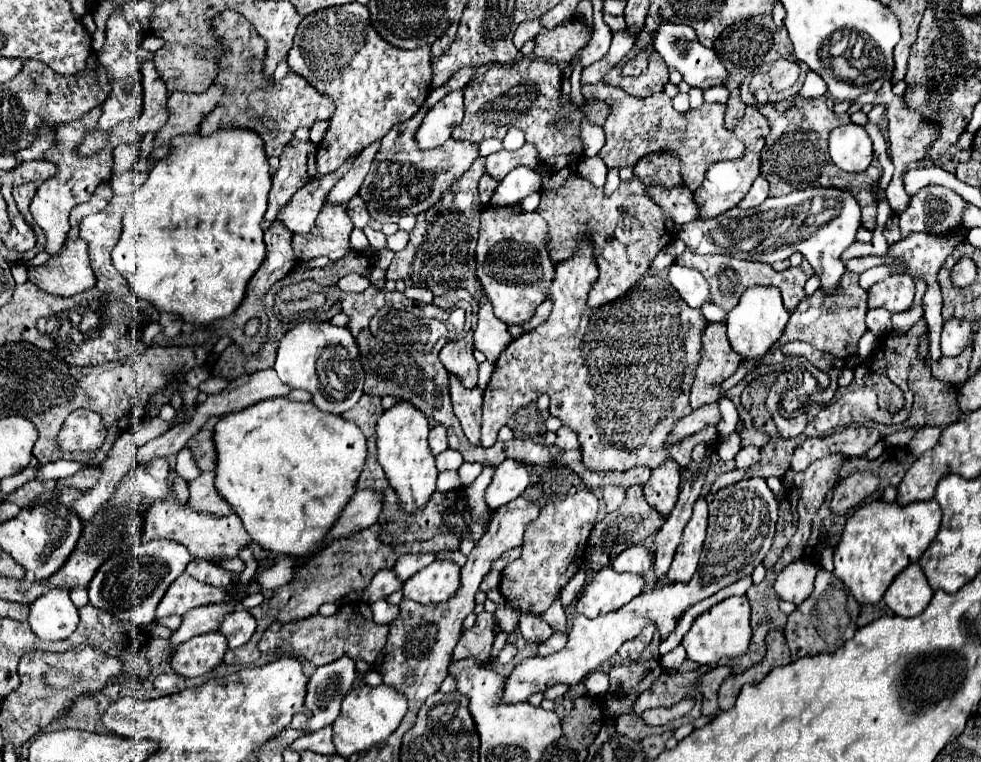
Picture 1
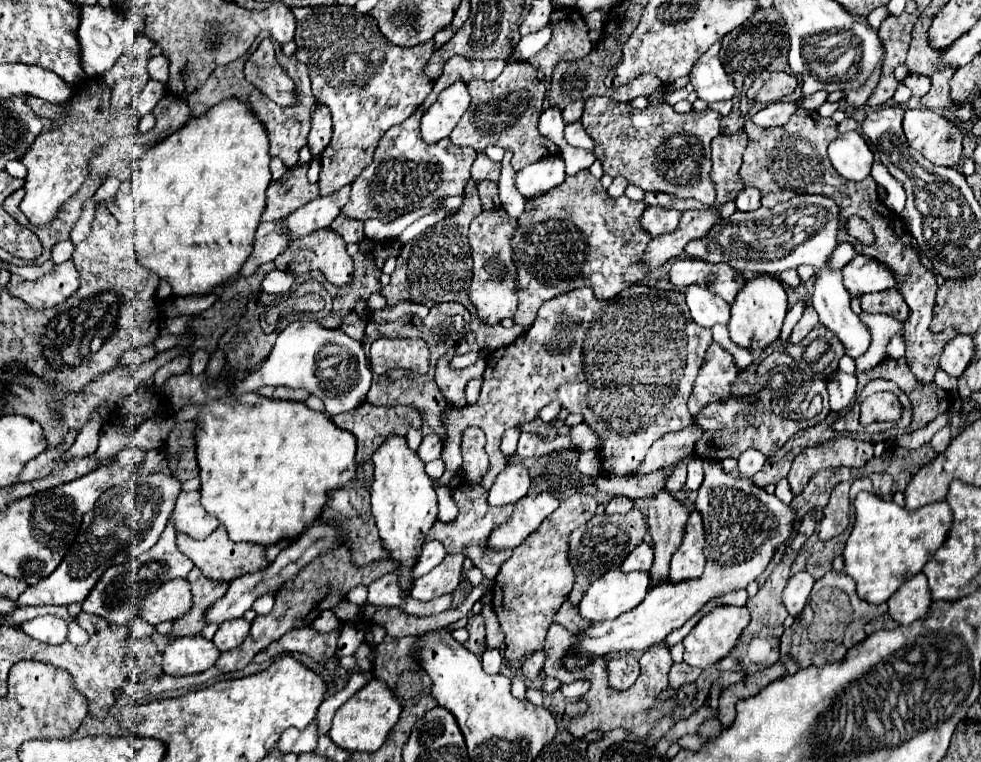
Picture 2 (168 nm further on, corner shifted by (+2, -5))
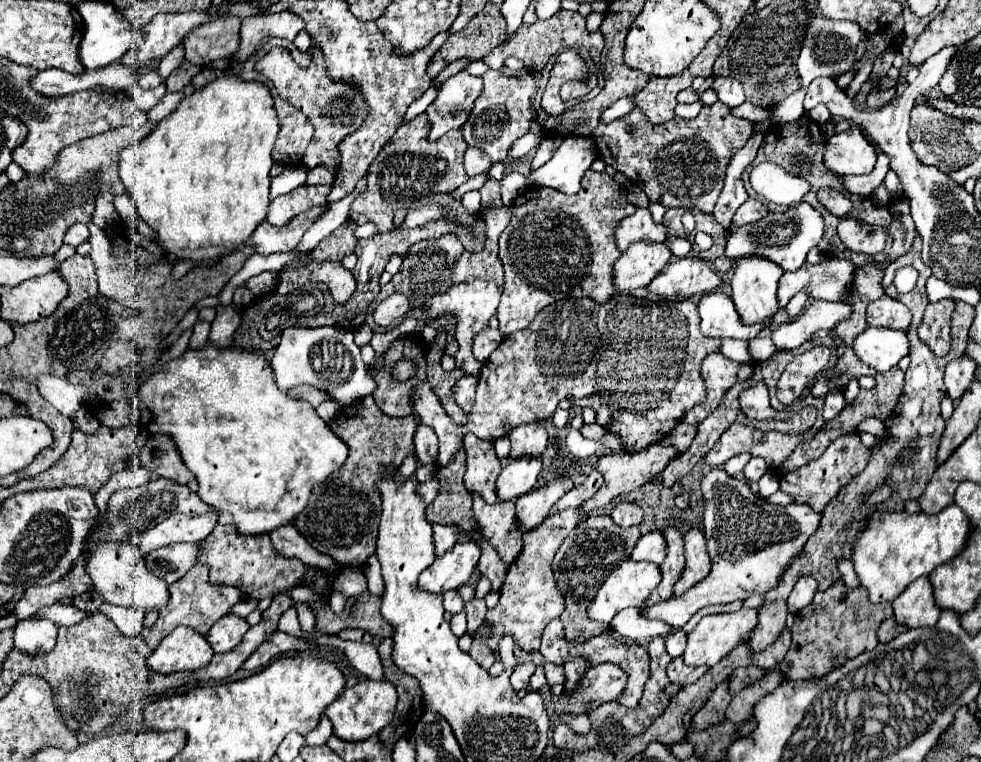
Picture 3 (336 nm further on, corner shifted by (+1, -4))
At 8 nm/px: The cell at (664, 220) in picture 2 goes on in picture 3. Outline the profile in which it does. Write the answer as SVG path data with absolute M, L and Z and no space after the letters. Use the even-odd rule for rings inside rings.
M637 209L633 215L619 223L615 237L617 247L625 251L635 241L665 241L667 227L663 223L655 223L647 209Z

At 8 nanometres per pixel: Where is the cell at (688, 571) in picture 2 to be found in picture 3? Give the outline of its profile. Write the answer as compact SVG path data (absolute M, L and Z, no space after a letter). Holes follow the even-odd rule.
M691 527L689 533L685 533L685 569L679 581L675 583L675 595L685 593L689 587L699 583L703 577L707 577L711 569L711 561L705 549L703 531L699 527Z

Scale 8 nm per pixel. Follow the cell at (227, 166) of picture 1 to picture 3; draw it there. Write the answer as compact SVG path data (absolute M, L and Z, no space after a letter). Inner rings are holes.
M219 77L207 89L185 95L181 105L167 115L141 143L119 151L119 177L133 197L143 221L159 235L159 247L181 261L211 263L225 251L245 243L269 211L271 151L279 131L269 89L259 81Z

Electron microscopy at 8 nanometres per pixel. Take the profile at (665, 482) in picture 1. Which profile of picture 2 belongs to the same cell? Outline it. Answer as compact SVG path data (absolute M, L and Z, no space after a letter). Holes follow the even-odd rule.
M666 490L652 498L648 506L648 530L654 540L656 560L650 568L652 584L662 584L668 580L668 568L672 554L680 548L686 530L688 510Z

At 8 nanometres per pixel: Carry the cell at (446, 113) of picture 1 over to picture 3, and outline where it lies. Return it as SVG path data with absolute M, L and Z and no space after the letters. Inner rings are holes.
M465 71L447 79L439 89L437 99L427 107L427 117L431 123L429 139L439 139L447 131L459 129L467 121L481 89L483 81L467 75Z

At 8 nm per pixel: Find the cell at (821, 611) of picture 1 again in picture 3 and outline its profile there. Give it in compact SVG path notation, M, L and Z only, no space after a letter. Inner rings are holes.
M839 579L825 593L817 593L813 603L795 615L795 625L791 629L791 649L779 663L779 671L785 675L785 679L821 677L843 665L847 659L871 651L879 643L877 627L883 619L893 615L891 603L865 607L861 597L867 597L863 587L851 589Z

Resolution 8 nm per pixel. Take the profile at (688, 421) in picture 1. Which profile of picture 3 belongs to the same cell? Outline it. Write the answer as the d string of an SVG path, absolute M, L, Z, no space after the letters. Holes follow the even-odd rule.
M655 443L651 447L647 447L645 451L637 451L637 453L629 453L629 451L621 451L621 453L615 453L615 455L605 455L597 461L597 469L603 473L605 477L605 483L603 487L589 499L581 505L581 509L585 511L585 515L597 507L603 507L607 505L609 501L613 501L615 497L623 495L623 493L631 493L635 489L639 489L643 483L651 481L655 477L655 473L663 471L663 467L675 459L679 453L675 451L675 447L671 445L663 445L663 443Z

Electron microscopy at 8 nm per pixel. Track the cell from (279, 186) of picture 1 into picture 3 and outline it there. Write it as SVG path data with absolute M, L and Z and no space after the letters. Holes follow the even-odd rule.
M323 185L297 187L295 191L291 191L287 195L281 195L281 197L271 201L267 221L271 225L281 227L289 219L293 219L295 215L311 209L313 205L325 205L329 191L331 191L331 187L323 187Z

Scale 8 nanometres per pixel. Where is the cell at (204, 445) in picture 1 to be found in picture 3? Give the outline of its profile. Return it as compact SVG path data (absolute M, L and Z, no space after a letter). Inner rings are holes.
M169 435L147 437L143 447L139 449L139 461L147 469L151 469L151 473L171 479L175 483L187 485L191 479L195 479L191 475L191 471L187 471L183 459Z

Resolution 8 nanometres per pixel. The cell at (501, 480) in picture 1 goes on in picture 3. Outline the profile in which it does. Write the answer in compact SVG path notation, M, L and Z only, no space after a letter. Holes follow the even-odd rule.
M537 457L513 459L497 477L497 495L501 501L513 501L529 493L539 477L541 461Z

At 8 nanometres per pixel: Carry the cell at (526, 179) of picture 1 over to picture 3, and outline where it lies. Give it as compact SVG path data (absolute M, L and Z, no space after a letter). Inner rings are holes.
M567 137L543 167L529 173L527 183L529 187L553 187L573 195L579 191L579 181L595 159L597 149L591 137Z

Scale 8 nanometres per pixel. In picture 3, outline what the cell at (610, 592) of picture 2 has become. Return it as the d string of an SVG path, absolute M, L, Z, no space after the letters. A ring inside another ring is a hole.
M623 561L615 571L611 571L611 575L607 577L607 581L601 585L601 589L597 591L597 595L593 597L591 605L587 607L587 615L593 621L601 621L605 625L611 623L611 619L627 609L627 607L643 607L645 599L649 597L649 593L659 585L661 581L661 573L659 567L655 563L647 563L647 561Z

